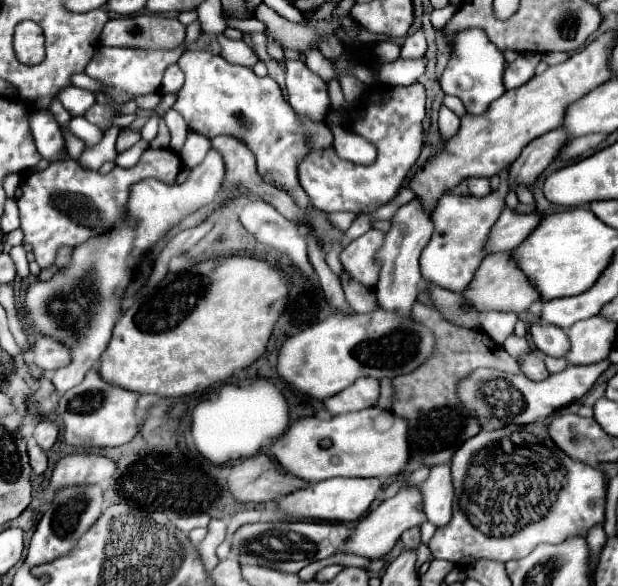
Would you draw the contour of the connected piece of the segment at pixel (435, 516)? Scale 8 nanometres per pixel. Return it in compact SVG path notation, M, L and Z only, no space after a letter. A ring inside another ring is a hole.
M449 465L431 467L429 479L421 485L425 515L427 521L435 527L445 527L451 521L451 501L453 501L453 483Z

